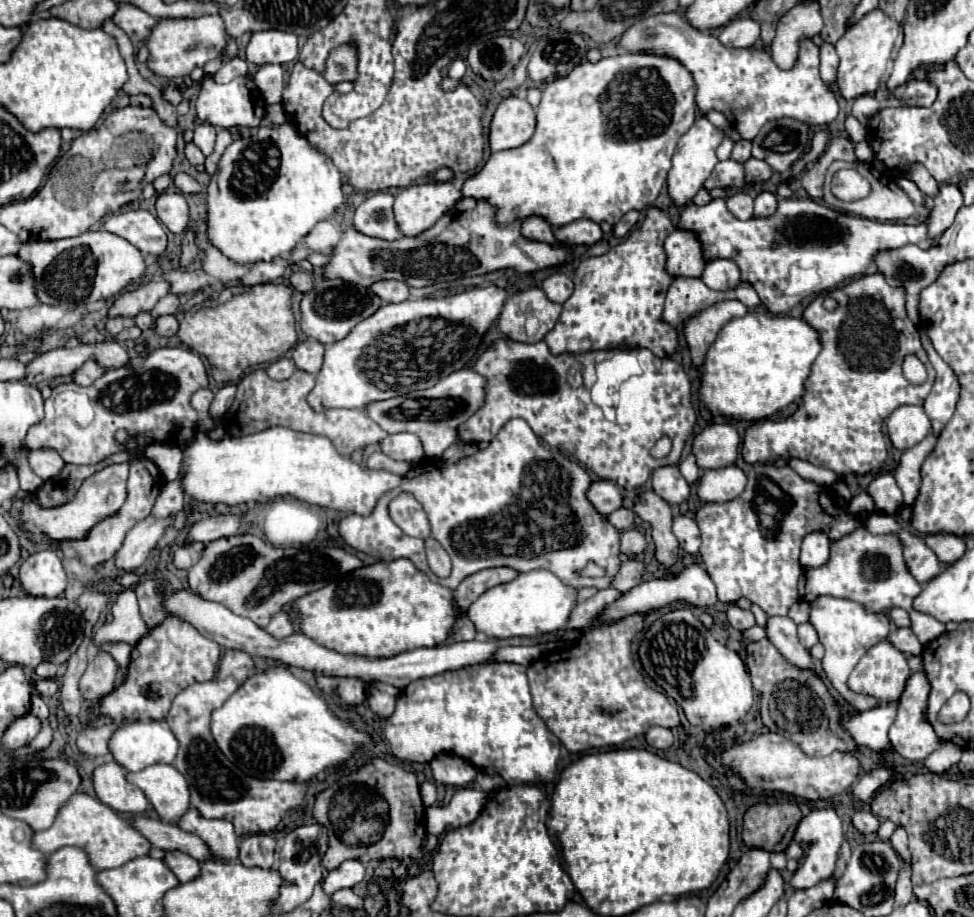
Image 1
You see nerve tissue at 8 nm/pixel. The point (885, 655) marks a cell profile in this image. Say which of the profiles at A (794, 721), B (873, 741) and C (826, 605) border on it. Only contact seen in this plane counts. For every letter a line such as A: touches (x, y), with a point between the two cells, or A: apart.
A: apart
B: touches (890, 700)
C: touches (854, 668)

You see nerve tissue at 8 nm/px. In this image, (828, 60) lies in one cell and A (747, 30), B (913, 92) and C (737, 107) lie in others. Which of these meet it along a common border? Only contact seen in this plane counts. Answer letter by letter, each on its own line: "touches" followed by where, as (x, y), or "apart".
A: apart
B: apart
C: touches (819, 71)

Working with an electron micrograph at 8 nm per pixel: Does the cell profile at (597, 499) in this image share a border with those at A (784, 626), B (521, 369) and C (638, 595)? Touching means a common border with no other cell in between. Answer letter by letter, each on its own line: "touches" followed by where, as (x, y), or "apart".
A: apart
B: touches (611, 481)
C: apart

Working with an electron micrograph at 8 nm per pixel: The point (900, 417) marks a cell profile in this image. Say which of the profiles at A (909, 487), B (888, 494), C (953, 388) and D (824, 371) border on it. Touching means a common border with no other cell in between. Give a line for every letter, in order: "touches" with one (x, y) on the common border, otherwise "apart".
A: touches (917, 443)
B: apart
C: touches (927, 416)
D: touches (890, 414)

